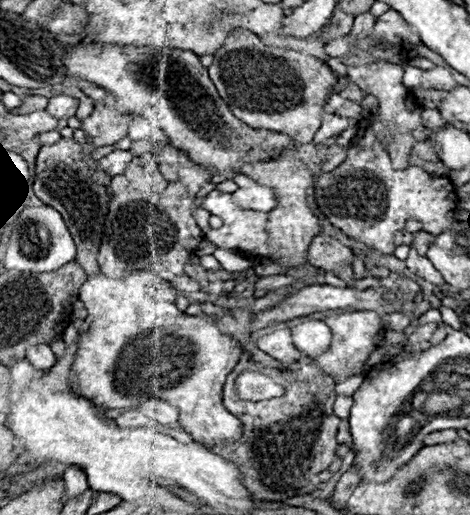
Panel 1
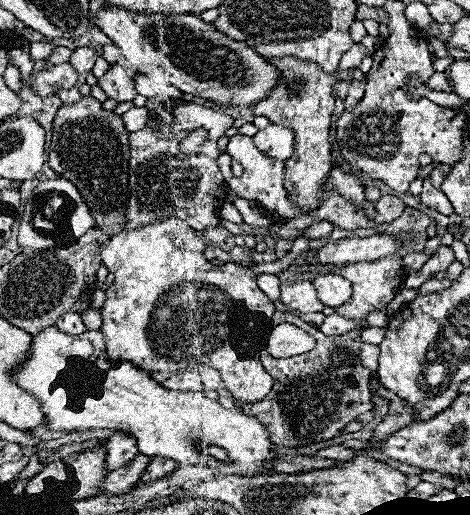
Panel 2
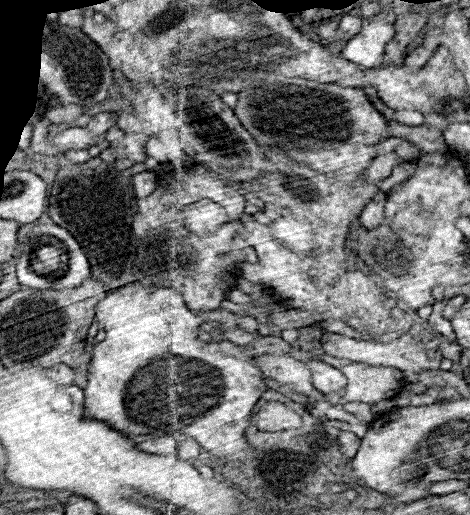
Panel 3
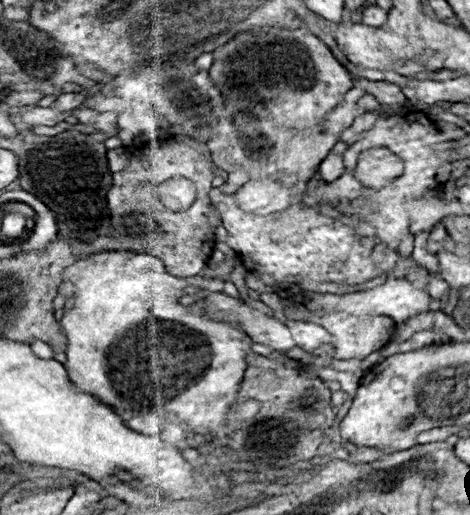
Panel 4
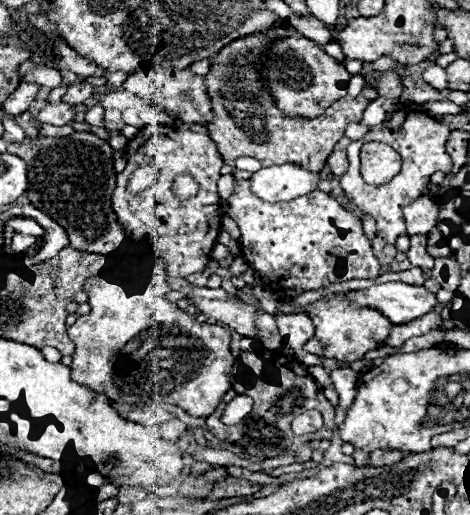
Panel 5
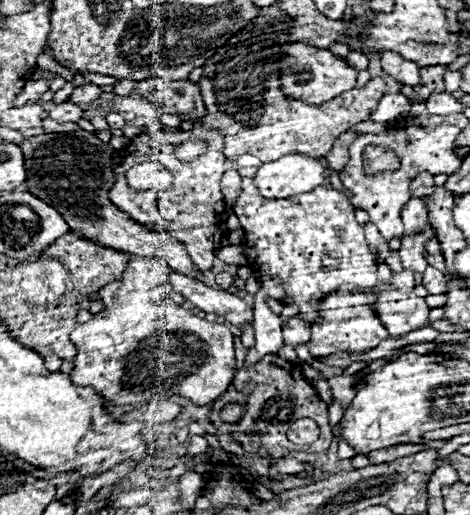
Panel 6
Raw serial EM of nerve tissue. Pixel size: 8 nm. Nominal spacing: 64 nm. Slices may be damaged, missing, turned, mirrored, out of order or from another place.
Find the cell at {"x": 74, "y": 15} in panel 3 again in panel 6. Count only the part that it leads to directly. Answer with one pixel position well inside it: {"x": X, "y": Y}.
{"x": 15, "y": 1}

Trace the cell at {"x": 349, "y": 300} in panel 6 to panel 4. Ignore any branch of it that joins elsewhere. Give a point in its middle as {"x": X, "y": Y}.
{"x": 352, "y": 338}

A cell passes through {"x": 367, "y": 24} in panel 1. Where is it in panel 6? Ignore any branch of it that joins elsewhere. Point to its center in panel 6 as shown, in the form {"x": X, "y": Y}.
{"x": 382, "y": 4}

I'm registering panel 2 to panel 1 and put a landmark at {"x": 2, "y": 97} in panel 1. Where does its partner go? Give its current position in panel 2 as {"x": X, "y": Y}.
{"x": 28, "y": 49}

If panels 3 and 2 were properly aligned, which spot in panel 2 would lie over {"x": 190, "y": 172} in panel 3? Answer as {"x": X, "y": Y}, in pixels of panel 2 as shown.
{"x": 177, "y": 102}

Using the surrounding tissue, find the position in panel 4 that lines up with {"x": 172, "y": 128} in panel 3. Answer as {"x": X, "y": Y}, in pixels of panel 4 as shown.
{"x": 146, "y": 102}

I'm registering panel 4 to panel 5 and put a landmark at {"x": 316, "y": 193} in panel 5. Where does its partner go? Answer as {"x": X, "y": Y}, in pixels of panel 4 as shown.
{"x": 307, "y": 201}

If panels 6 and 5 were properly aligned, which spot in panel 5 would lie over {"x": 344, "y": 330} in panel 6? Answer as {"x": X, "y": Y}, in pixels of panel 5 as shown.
{"x": 349, "y": 323}

